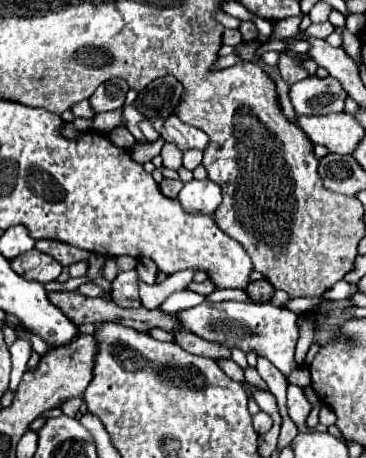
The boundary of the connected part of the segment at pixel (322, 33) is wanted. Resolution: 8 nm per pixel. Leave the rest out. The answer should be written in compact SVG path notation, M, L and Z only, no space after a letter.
M322 22L322 24L312 24L308 30L304 30L304 34L302 34L302 38L306 40L306 38L320 38L320 40L324 40L326 36L330 36L334 32L334 26L330 24L330 22Z

